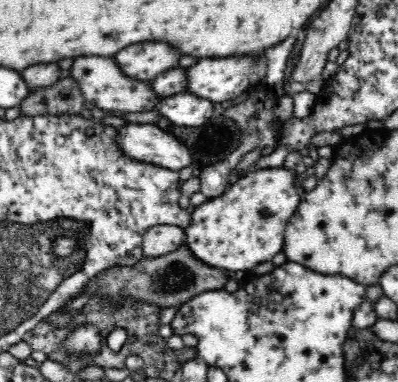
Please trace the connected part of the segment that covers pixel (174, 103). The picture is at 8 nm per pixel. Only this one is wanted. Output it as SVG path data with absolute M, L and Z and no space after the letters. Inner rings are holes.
M188 91L158 101L157 111L170 123L184 127L200 127L214 117L214 102Z

